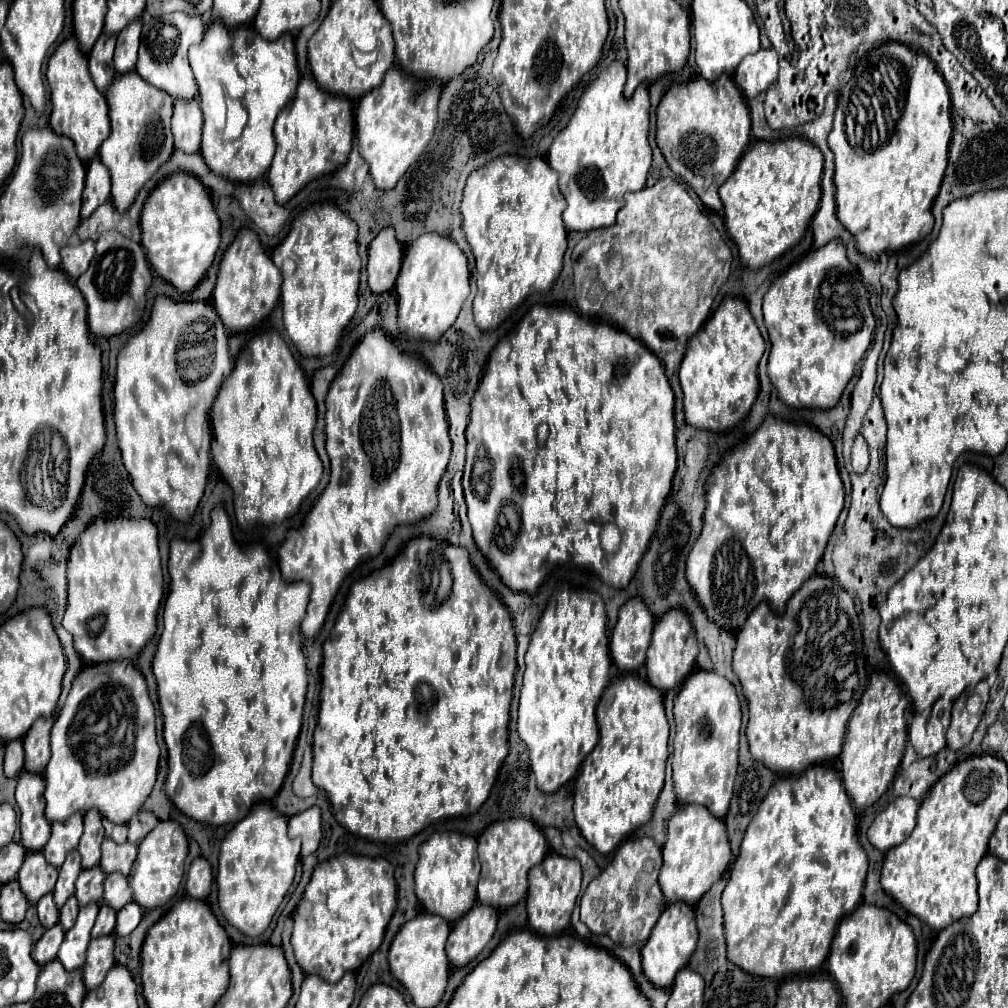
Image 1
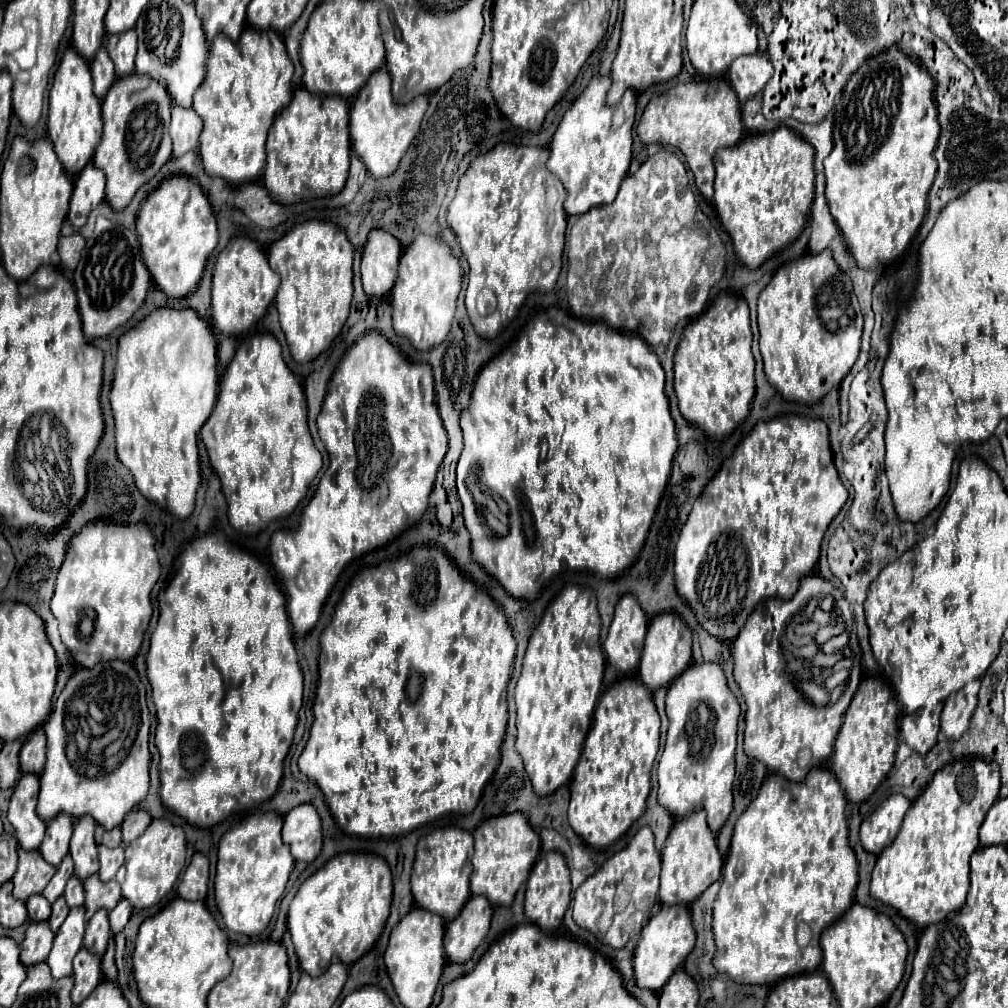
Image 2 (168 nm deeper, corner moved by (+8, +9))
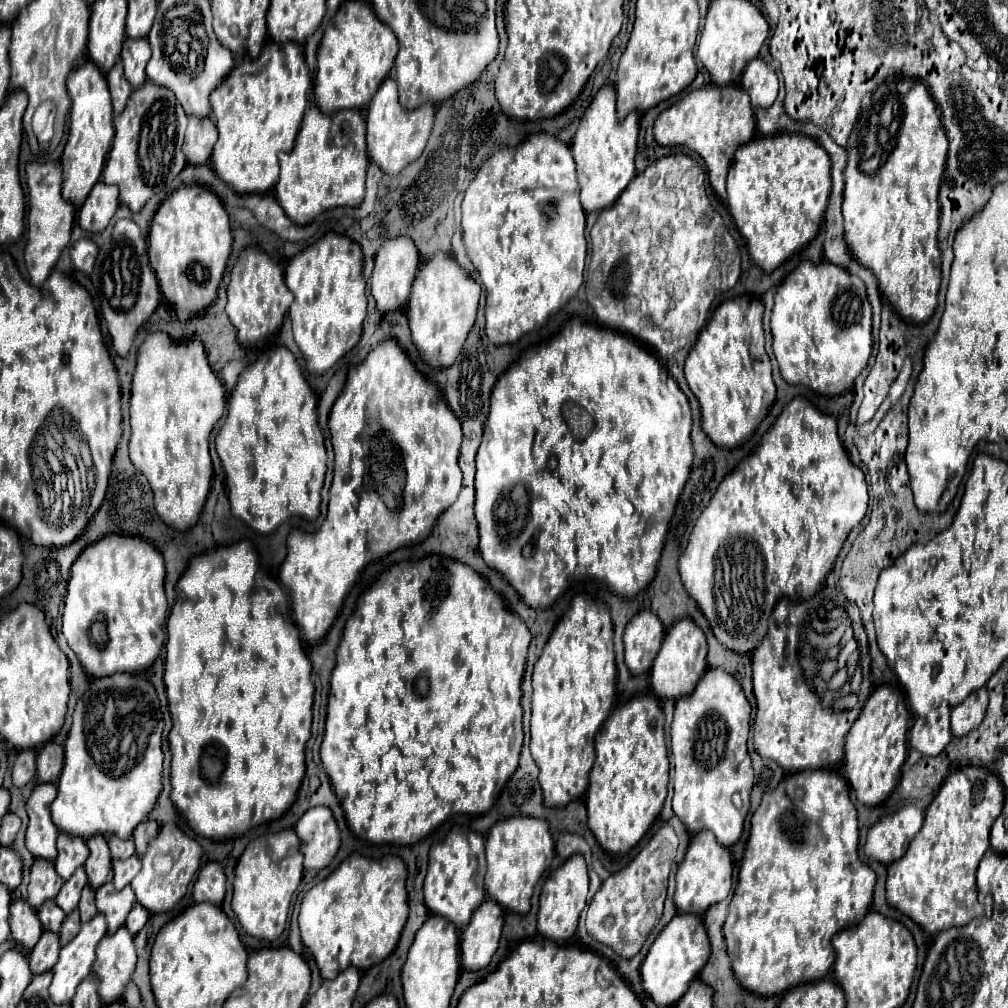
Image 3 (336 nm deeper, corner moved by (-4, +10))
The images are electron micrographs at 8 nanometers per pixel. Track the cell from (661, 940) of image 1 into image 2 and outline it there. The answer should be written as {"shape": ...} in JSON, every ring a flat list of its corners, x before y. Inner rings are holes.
{"shape":[[663,905,655,917,649,919,649,923,643,927,639,943,635,947,633,957,633,971,635,981,639,987,651,989,655,993,661,991,661,987,667,983,667,979,679,969,685,961,685,957,695,947,695,931,691,925,691,915,685,905]]}

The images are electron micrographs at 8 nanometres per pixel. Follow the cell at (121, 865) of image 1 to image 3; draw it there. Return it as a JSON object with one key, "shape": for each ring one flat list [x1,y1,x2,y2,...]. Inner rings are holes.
{"shape":[[131,856,127,860,115,860,113,862,113,884,117,890,123,890,141,870,141,858]]}

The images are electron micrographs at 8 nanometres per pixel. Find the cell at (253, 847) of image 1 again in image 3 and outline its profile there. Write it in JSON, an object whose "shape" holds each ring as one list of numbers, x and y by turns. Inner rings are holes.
{"shape":[[281,830,277,834,261,836,245,848,235,868,233,884,233,912,243,930,261,940,273,942,279,938,287,924,291,896,303,878,303,854,295,830]]}

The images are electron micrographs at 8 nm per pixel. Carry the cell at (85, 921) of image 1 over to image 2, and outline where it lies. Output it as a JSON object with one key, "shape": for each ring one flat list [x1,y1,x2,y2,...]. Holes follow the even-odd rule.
{"shape":[[85,907,71,909,55,935,53,949,47,957,47,965,51,967,51,975,55,979,73,973,73,957,83,945,83,933,85,933]]}

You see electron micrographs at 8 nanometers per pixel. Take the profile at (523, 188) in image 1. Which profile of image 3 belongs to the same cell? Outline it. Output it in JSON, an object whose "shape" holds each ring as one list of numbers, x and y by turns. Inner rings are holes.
{"shape":[[533,134,529,136,523,144,515,146,515,148,503,148,497,150,477,172,477,176,473,178,473,182,469,184,467,192,465,192,465,200,463,200,463,242,467,248,467,256,471,258,473,266,477,268,481,282,487,290,487,306,485,306,485,316,487,316,487,336,491,338,491,342,495,342,495,346,501,344,513,344,515,340,519,340,523,334,541,328,547,324,547,320,557,314,581,288,583,284,583,268,585,268,585,256,587,256,587,240,585,240,585,212,581,208,579,202,579,184,577,184,577,174,575,174,575,160,571,154,571,148,557,140,551,134]]}

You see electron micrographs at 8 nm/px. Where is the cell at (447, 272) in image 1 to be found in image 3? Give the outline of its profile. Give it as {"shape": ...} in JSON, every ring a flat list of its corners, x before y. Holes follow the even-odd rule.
{"shape":[[437,252,419,268,405,314,409,318,413,344,431,368,447,368,455,362,469,330,475,324,479,296,481,286,449,254]]}

